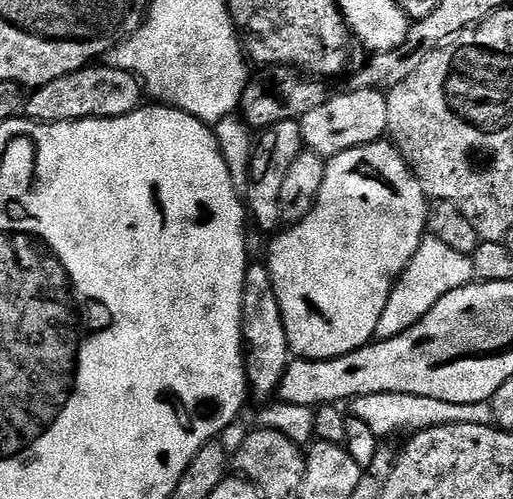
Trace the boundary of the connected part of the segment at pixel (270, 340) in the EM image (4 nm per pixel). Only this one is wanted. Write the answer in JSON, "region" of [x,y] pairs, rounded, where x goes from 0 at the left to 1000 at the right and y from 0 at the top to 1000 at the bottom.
{"region":[[[487,529],[478,547],[474,575],[474,631],[470,633],[470,681],[478,709],[478,762],[483,778],[509,808],[548,778],[548,762],[567,721],[567,701],[559,687],[559,663],[552,655],[552,631],[536,575],[528,567],[522,529]]]}

